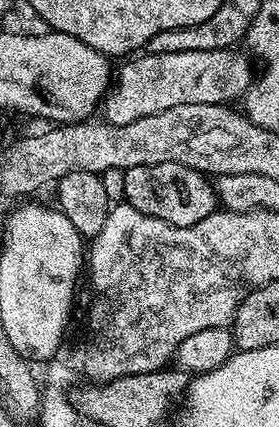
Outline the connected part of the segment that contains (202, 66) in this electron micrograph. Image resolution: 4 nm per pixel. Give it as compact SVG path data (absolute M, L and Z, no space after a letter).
M232 48L207 52L140 53L124 61L127 63L120 70L118 67L113 85L101 103L102 117L120 126L141 120L141 116L153 116L153 112L165 112L165 108L177 104L234 103L234 98L235 101L242 99L253 81L252 59L237 51Z

